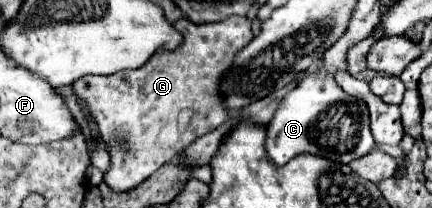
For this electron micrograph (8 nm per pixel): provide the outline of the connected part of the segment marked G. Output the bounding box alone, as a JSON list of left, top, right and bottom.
[74,17,254,191]

